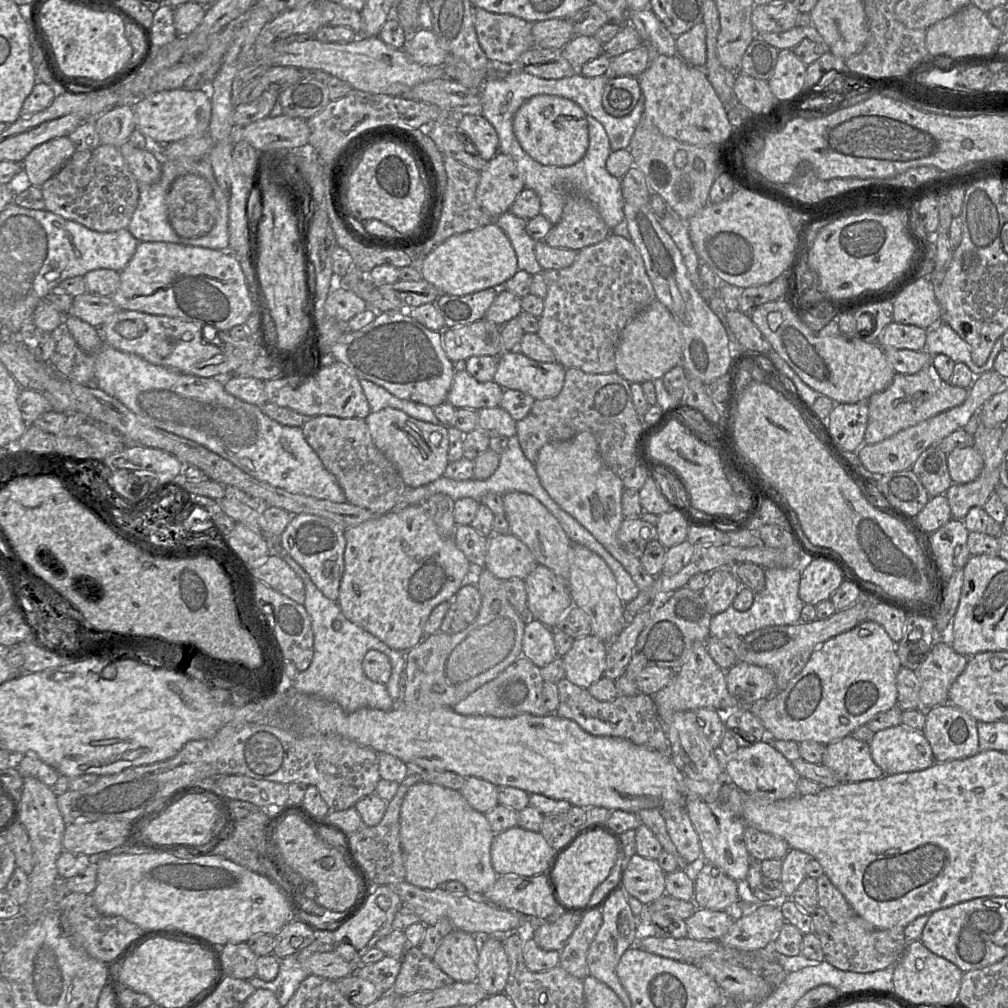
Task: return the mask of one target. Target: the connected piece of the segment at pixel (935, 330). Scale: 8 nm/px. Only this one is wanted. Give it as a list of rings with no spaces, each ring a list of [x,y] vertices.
[[[940,321],[927,331],[925,351],[931,356],[944,354],[955,363],[964,363],[975,377],[993,370],[997,355],[1003,350],[1002,340],[999,338],[982,366],[976,365],[971,358],[971,348],[947,323]]]

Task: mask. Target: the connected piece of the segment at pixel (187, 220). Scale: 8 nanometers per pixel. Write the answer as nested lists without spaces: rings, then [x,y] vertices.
[[[201,176],[178,177],[166,198],[167,216],[174,231],[182,238],[198,238],[214,227],[217,204],[209,182]]]

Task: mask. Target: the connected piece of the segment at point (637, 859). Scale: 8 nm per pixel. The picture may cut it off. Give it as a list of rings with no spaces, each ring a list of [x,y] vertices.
[[[636,853],[626,861],[621,886],[627,896],[649,905],[666,894],[665,877],[666,873],[656,859],[644,858]]]

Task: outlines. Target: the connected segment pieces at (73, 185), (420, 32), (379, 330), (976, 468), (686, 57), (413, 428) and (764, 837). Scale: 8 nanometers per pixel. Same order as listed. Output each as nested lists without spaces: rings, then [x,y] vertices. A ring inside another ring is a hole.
[[[101,144],[94,150],[75,151],[62,168],[40,188],[46,210],[98,232],[127,228],[139,200],[139,182],[130,172],[119,148],[106,144]]]
[[[419,28],[404,46],[406,54],[416,63],[443,66],[445,51],[439,47],[431,29]]]
[[[399,310],[377,313],[376,318],[364,328],[345,332],[332,346],[330,360],[347,367],[358,379],[371,381],[399,399],[431,408],[446,402],[456,370],[456,365],[443,349],[441,333],[429,330],[408,316],[407,311]]]
[[[969,446],[954,449],[947,454],[947,465],[952,482],[965,484],[979,476],[983,459],[974,446]]]
[[[701,21],[687,32],[676,36],[677,55],[688,64],[704,67],[706,62],[706,27]]]
[[[394,408],[370,412],[365,422],[374,445],[394,465],[407,487],[417,488],[444,476],[448,465],[447,427],[414,419]]]
[[[752,826],[746,827],[744,836],[747,850],[754,861],[783,859],[790,849],[784,839]]]

